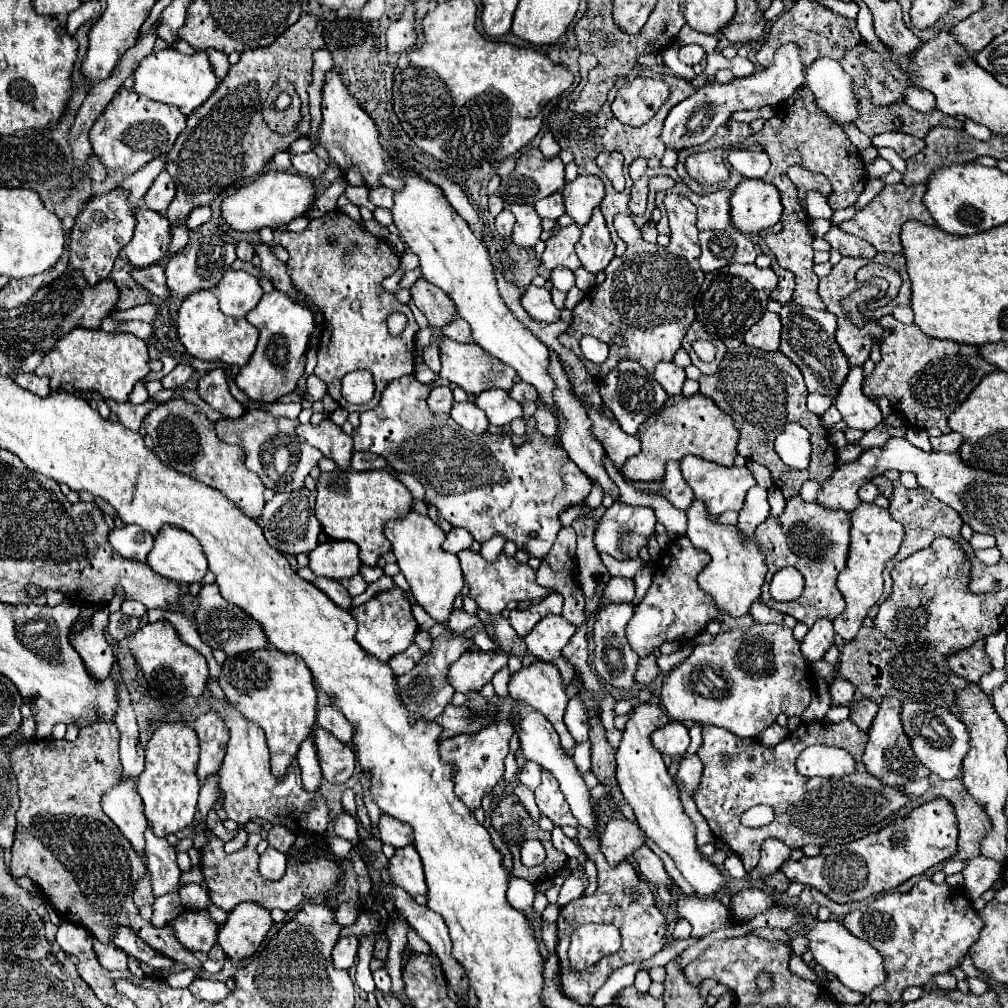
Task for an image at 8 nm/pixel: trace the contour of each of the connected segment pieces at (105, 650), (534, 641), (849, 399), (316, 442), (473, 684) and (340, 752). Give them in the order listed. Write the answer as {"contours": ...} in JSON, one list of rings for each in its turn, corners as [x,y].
{"contours":[[[[99,608],[93,614],[93,622],[83,634],[73,634],[71,636],[71,646],[79,652],[81,660],[85,662],[85,668],[93,680],[101,682],[109,676],[111,666],[113,666],[113,648],[105,640],[105,626],[109,618],[107,608]]],[[[545,616],[523,640],[535,658],[553,662],[561,656],[561,650],[571,640],[575,630],[577,628],[563,616]]],[[[857,366],[850,370],[845,384],[839,388],[835,396],[835,408],[841,412],[849,428],[869,432],[883,422],[883,416],[879,406],[863,394],[863,379],[863,367]]],[[[323,420],[319,426],[299,424],[297,434],[303,436],[311,446],[319,448],[323,452],[323,456],[331,458],[339,468],[345,470],[351,466],[353,440],[331,420]]],[[[465,652],[457,662],[449,668],[449,684],[463,694],[481,690],[487,682],[491,682],[493,674],[507,664],[507,654],[497,652]]],[[[315,728],[313,740],[317,748],[317,758],[323,770],[323,778],[331,784],[345,784],[355,770],[353,750],[323,728]]]]}

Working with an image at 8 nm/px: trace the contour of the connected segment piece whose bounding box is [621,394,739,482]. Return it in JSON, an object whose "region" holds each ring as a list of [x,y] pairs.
{"region":[[[677,394],[667,398],[663,408],[645,424],[641,424],[637,436],[641,440],[641,452],[629,458],[621,468],[621,474],[633,482],[659,482],[665,474],[667,460],[679,462],[683,456],[689,454],[721,466],[733,466],[733,458],[737,454],[735,446],[739,440],[739,434],[733,428],[733,420],[703,394],[695,394],[689,398]]]}

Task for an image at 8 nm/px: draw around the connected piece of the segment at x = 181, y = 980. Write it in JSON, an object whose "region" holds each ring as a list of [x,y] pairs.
{"region":[[[185,968],[185,972],[171,972],[171,974],[167,974],[167,982],[173,988],[187,988],[195,978],[197,978],[197,972],[189,972],[189,968]]]}

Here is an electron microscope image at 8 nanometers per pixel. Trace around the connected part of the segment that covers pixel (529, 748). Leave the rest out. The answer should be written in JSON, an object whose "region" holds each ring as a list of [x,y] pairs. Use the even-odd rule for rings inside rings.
{"region":[[[497,698],[493,704],[499,706],[499,716],[497,718],[507,718],[509,710],[517,708],[519,714],[521,714],[521,720],[519,720],[519,726],[517,726],[517,732],[519,732],[519,742],[521,742],[521,750],[523,754],[527,756],[527,760],[535,760],[537,764],[541,764],[545,770],[549,770],[561,784],[561,792],[565,794],[569,806],[571,806],[571,812],[573,816],[577,818],[577,822],[583,826],[583,828],[589,828],[591,832],[595,832],[595,826],[597,826],[597,812],[595,812],[595,800],[583,780],[583,776],[577,772],[577,766],[573,764],[573,758],[569,754],[563,752],[561,744],[559,744],[559,736],[555,732],[555,728],[551,726],[551,722],[535,712],[533,708],[527,708],[519,702],[513,702],[513,698]]]}

